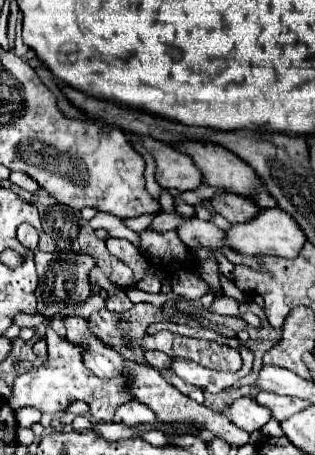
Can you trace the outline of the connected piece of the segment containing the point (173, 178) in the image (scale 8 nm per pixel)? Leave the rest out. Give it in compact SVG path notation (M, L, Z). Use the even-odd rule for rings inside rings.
M151 136L143 138L143 146L155 158L157 164L155 176L159 186L185 192L185 190L195 190L203 184L203 174L187 154L173 150L169 144L155 140ZM187 162L189 162L189 172L187 172Z

